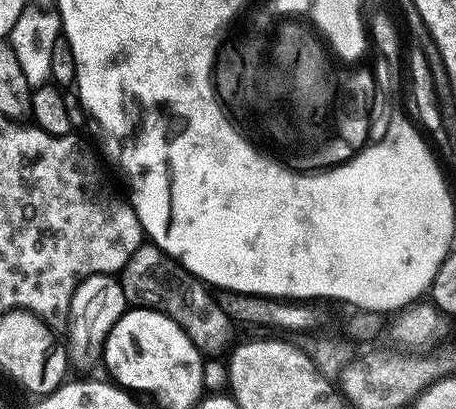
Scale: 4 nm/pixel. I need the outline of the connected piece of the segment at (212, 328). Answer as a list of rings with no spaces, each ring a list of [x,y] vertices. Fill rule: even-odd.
[[[150,243],[139,245],[117,278],[128,306],[158,309],[166,317],[172,317],[183,328],[185,335],[189,335],[189,339],[199,348],[199,352],[208,358],[218,358],[232,348],[233,322],[222,313],[211,293],[210,295],[202,293],[199,289],[191,293],[190,283],[193,281],[191,274],[155,245]]]

